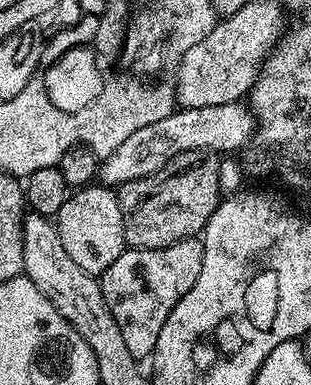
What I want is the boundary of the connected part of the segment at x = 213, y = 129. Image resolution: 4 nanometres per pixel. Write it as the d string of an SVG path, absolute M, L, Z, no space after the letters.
M233 101L224 103L216 107L196 107L195 109L179 108L168 114L166 118L158 119L156 123L148 127L141 127L138 131L128 136L124 143L117 147L116 151L103 158L98 166L96 174L97 180L107 187L121 187L132 180L144 179L154 172L160 171L170 160L174 160L181 153L200 154L203 151L217 155L230 155L235 151L241 151L250 143L251 137L254 136L256 122L253 113L242 101Z

